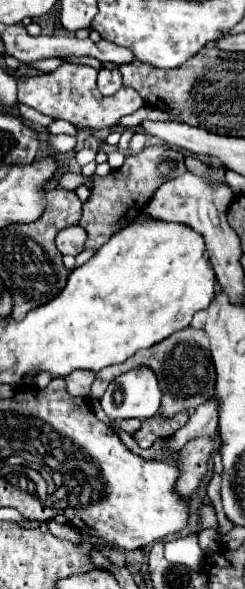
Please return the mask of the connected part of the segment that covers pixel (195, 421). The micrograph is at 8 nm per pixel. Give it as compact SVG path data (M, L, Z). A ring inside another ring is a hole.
M211 398L209 402L201 404L195 414L189 416L189 422L175 432L175 436L169 436L163 440L163 448L169 452L181 450L189 440L195 440L197 436L213 438L218 428L217 400Z

